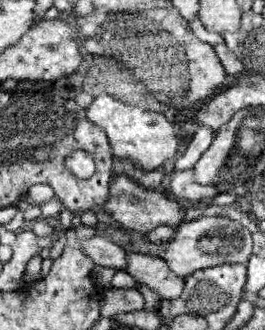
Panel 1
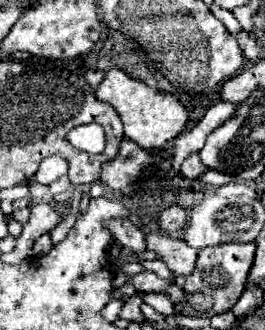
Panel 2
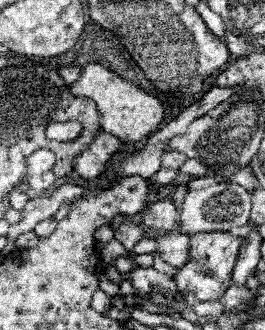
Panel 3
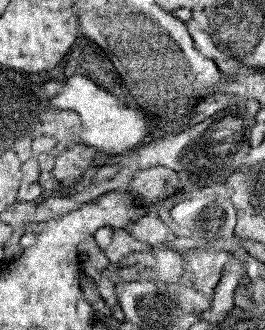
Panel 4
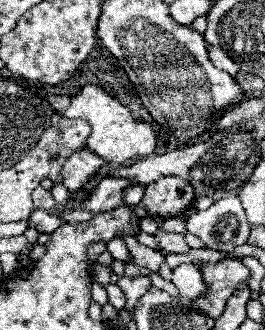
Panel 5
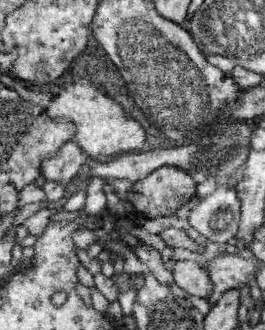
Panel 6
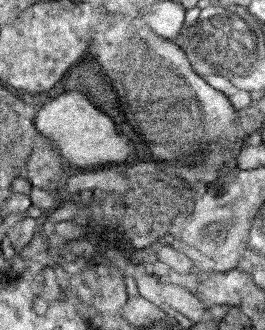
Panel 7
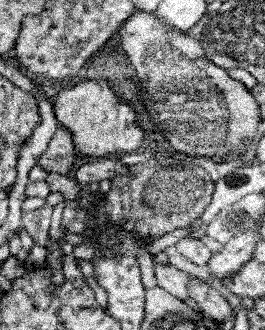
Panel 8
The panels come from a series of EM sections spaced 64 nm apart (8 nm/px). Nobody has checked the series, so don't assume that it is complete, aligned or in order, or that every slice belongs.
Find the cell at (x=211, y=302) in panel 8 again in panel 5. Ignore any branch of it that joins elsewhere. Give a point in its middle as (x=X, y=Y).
(x=189, y=279)

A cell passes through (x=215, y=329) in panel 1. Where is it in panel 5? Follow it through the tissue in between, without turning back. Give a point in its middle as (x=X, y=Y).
(x=221, y=279)

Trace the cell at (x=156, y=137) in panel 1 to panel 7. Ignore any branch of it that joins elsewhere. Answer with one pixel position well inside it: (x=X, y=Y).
(x=87, y=139)

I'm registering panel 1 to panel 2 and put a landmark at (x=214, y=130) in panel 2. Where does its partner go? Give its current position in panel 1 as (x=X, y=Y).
(x=202, y=151)

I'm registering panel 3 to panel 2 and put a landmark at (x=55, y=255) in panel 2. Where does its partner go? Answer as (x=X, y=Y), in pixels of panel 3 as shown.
(x=42, y=250)

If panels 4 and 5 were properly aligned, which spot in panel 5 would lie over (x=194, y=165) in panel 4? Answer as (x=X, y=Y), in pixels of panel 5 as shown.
(x=208, y=176)

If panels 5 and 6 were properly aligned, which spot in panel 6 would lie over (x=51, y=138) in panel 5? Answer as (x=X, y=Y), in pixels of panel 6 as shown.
(x=43, y=135)

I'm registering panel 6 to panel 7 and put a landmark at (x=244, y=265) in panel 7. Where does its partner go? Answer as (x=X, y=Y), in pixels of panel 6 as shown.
(x=259, y=247)

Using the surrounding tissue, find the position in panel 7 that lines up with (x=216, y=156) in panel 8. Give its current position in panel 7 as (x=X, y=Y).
(x=196, y=165)

